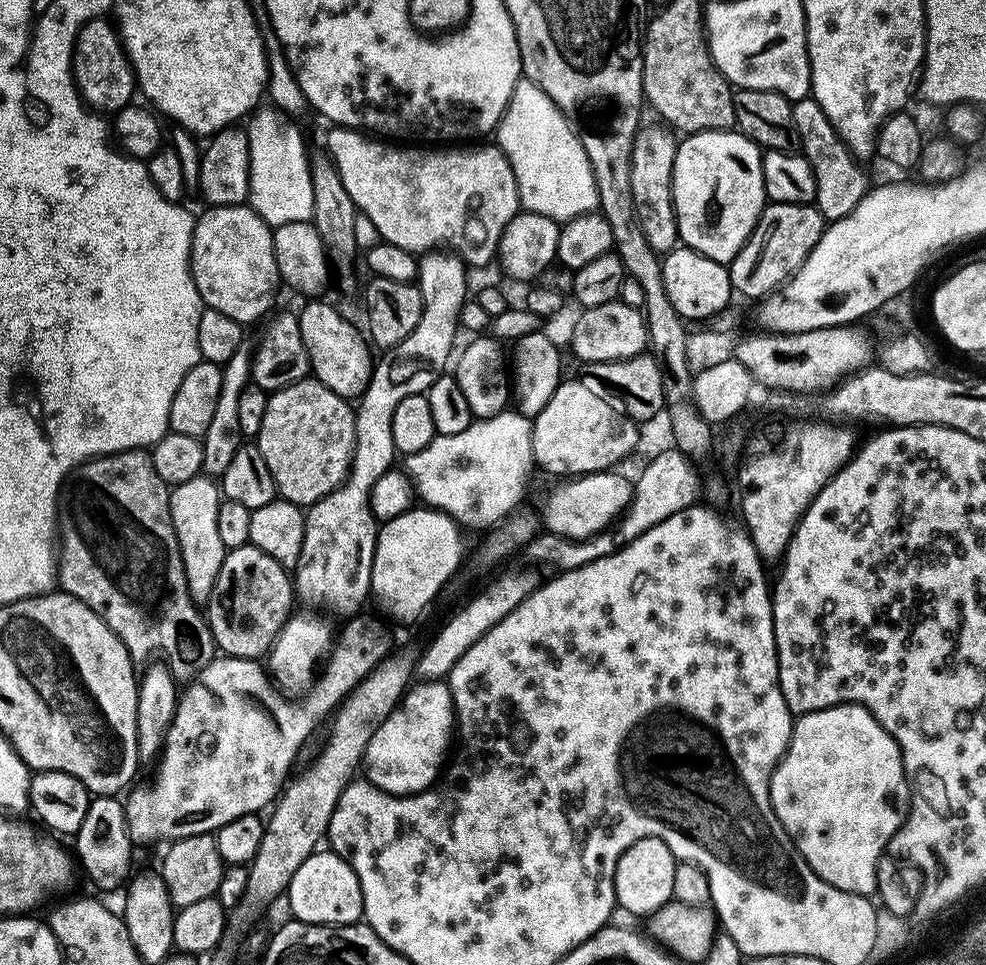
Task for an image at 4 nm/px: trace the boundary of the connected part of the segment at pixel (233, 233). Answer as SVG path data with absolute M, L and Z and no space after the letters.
M235 204L226 208L213 208L209 207L208 212L204 212L195 221L192 229L192 277L196 283L196 288L200 292L200 299L207 307L218 310L222 314L226 314L230 318L240 321L241 324L248 326L251 325L251 320L256 320L268 307L272 304L272 299L276 296L276 284L278 285L278 273L276 270L276 259L274 258L274 246L272 245L272 228L268 223L259 216L258 213L252 211L251 207L241 206Z

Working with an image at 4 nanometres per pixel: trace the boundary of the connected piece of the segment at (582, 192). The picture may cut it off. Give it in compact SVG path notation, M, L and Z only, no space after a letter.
M522 78L514 86L508 109L500 119L498 146L508 155L518 186L520 203L527 211L537 212L557 222L567 222L576 216L597 211L600 199L594 182L592 167L584 149L583 139L568 125L565 113L532 80Z

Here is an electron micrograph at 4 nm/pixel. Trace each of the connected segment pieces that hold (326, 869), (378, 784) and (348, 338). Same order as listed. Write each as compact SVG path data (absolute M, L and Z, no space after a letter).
M317 850L298 866L298 874L294 874L290 882L286 899L291 915L307 924L354 924L364 915L364 899L356 871L343 855L331 850Z
M440 680L424 682L419 686L421 688L413 687L382 721L364 752L366 768L368 764L367 783L392 796L410 796L433 787L441 775L440 767L444 764L448 743L454 740L456 710L452 689Z
M316 298L309 299L308 305L298 312L311 375L334 390L334 394L359 398L368 388L368 379L371 378L374 367L373 359L368 358L361 333L341 314L339 307L335 303L319 304L318 301Z

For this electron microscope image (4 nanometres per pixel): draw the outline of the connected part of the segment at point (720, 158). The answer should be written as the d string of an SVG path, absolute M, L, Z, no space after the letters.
M739 130L726 132L693 132L685 135L676 145L676 157L674 158L674 170L672 171L672 201L676 207L676 231L679 239L687 247L693 248L695 252L701 252L706 258L725 266L731 265L732 259L742 250L742 246L748 241L748 235L756 229L756 223L761 212L766 207L764 194L764 179L762 178L762 152L752 140L747 140Z

